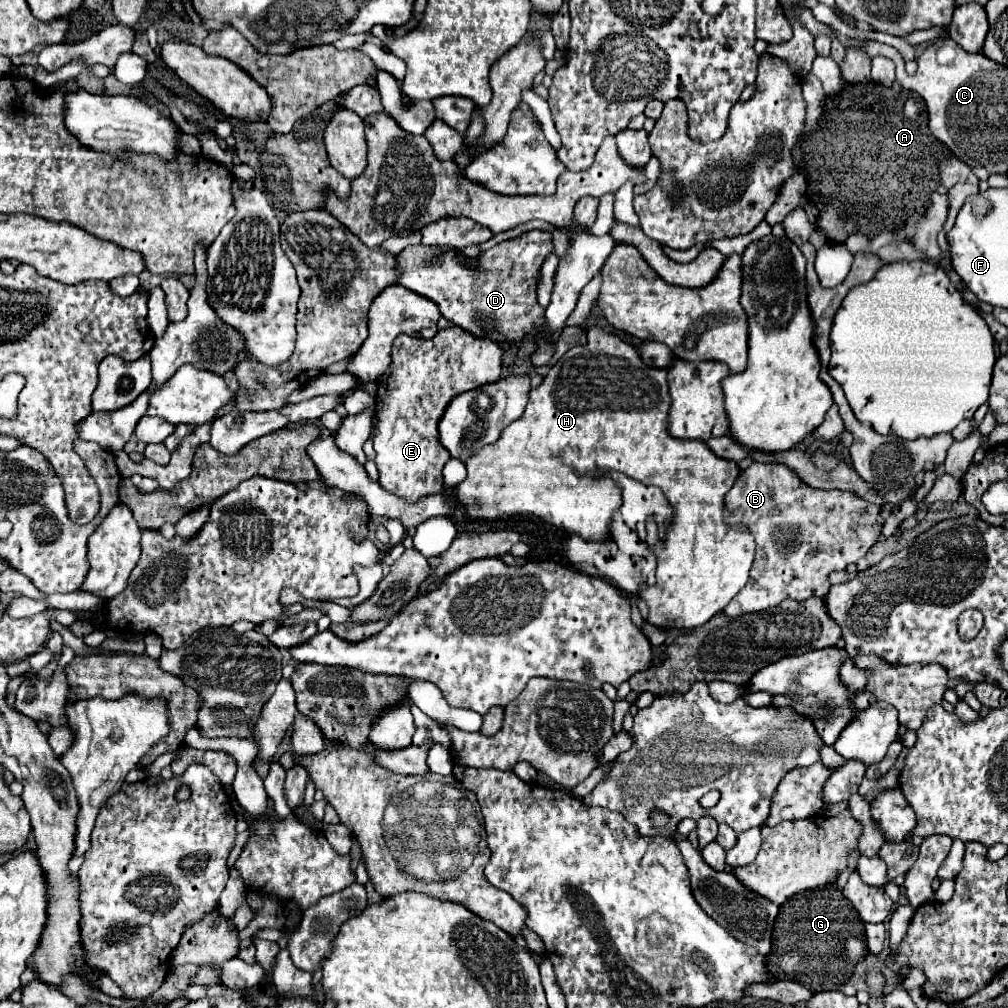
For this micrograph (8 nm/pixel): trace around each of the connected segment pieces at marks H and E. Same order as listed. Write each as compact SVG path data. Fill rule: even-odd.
M589 326L587 328L587 346L575 346L571 350L567 350L561 360L557 362L557 366L553 366L549 370L549 374L543 378L543 382L533 388L529 392L529 400L527 400L527 406L525 406L525 412L519 420L511 422L497 444L493 446L485 446L481 448L475 456L467 458L465 460L465 468L467 468L467 478L455 488L455 498L459 502L459 506L463 506L463 512L467 518L471 520L481 520L481 522L499 522L499 520L509 520L513 516L537 516L561 530L569 530L569 532L575 532L587 540L595 540L595 542L605 542L609 540L611 536L607 534L607 526L611 522L611 514L615 510L619 510L619 486L609 478L609 476L603 476L603 478L595 478L595 472L597 470L615 470L615 472L621 472L621 474L627 474L629 478L633 480L639 480L643 482L645 486L659 486L665 494L665 498L671 502L671 506L675 508L675 522L667 534L667 540L665 542L659 542L657 538L657 526L651 526L651 522L647 522L647 542L649 542L649 548L657 554L657 584L653 586L647 586L643 584L641 586L641 598L647 602L649 606L649 618L647 622L657 626L657 628L685 628L685 630L691 630L691 628L697 628L697 626L703 626L707 620L711 620L715 614L719 614L729 602L731 598L747 584L747 578L749 578L749 570L751 570L751 564L753 564L753 556L755 556L755 540L753 540L753 534L747 530L747 528L733 528L725 522L723 518L723 508L725 508L725 494L731 490L731 486L735 484L737 476L739 476L739 468L735 462L731 460L723 460L719 456L715 456L707 444L703 440L677 440L673 436L669 436L667 432L667 424L669 424L669 406L671 406L671 396L669 396L669 386L667 386L667 372L665 370L659 370L659 368L649 368L643 364L643 360L639 358L637 354L637 348L631 346L631 344L625 344L621 342L617 336L605 332L603 328L599 326Z
M449 326L445 330L439 330L437 336L433 336L431 340L411 338L407 334L401 334L395 338L391 366L387 368L387 374L383 374L383 378L379 378L377 382L377 396L375 396L377 398L377 406L375 406L377 424L373 424L373 430L371 430L373 446L377 452L375 464L379 470L379 484L387 492L403 498L409 504L415 504L421 498L443 490L441 470L451 456L439 442L437 424L447 404L457 394L481 388L501 378L501 356L503 356L503 350L499 344L475 338L459 326Z

